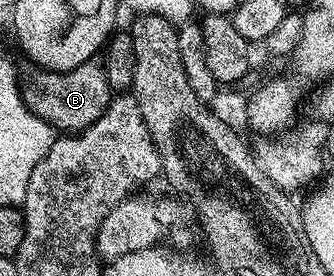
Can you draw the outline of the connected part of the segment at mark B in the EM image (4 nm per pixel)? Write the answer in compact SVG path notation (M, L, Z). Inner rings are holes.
M96 59L65 73L49 73L42 68L32 72L36 73L22 81L22 96L28 109L52 126L53 130L63 131L68 135L82 133L86 127L90 127L90 123L94 123L104 114L114 96L103 64Z

